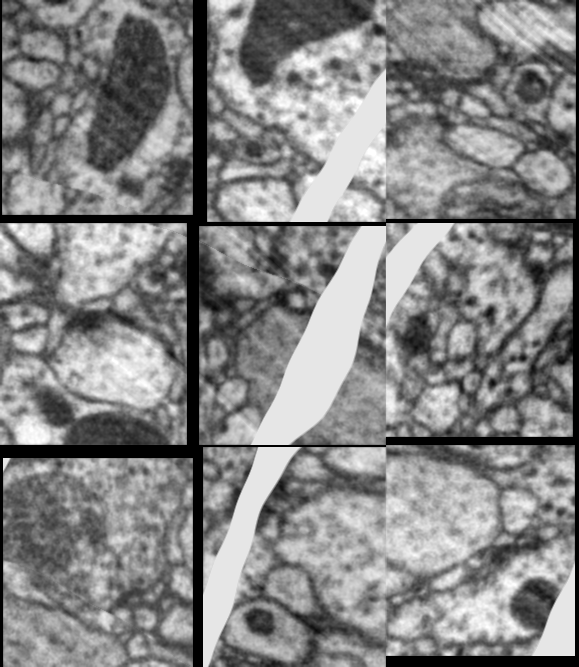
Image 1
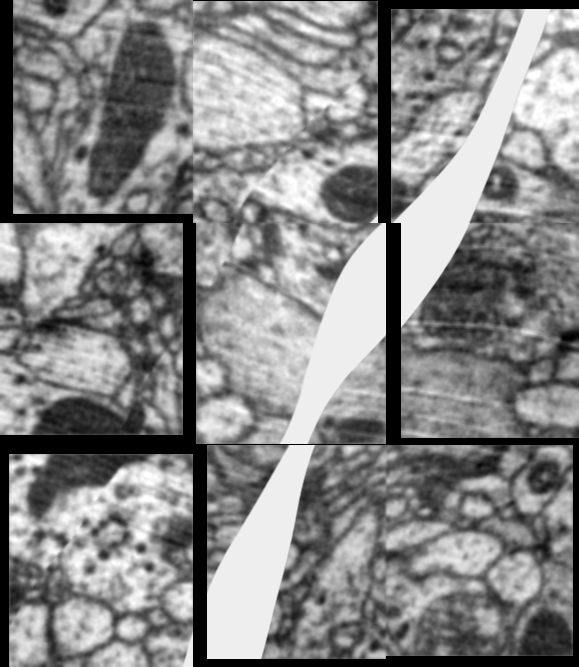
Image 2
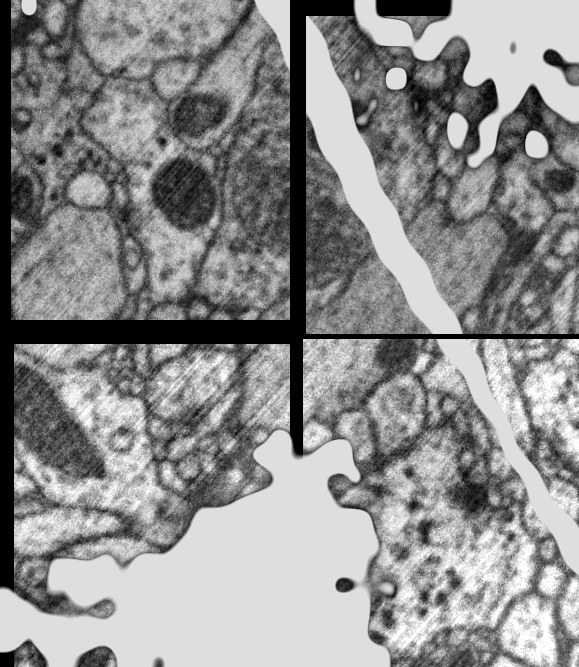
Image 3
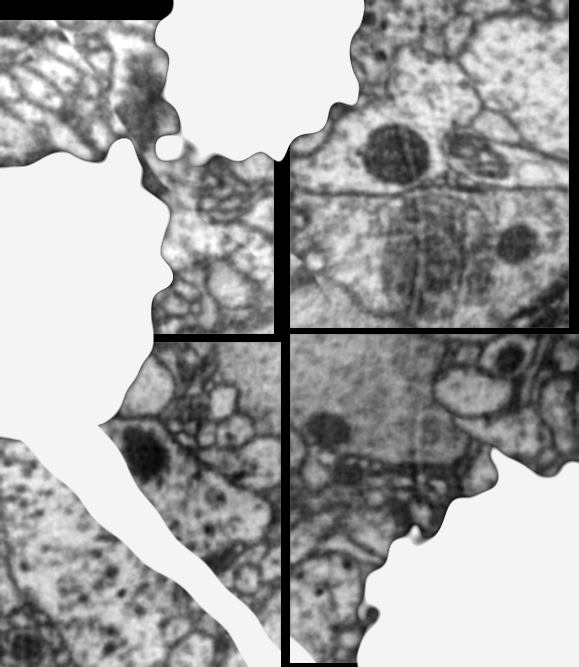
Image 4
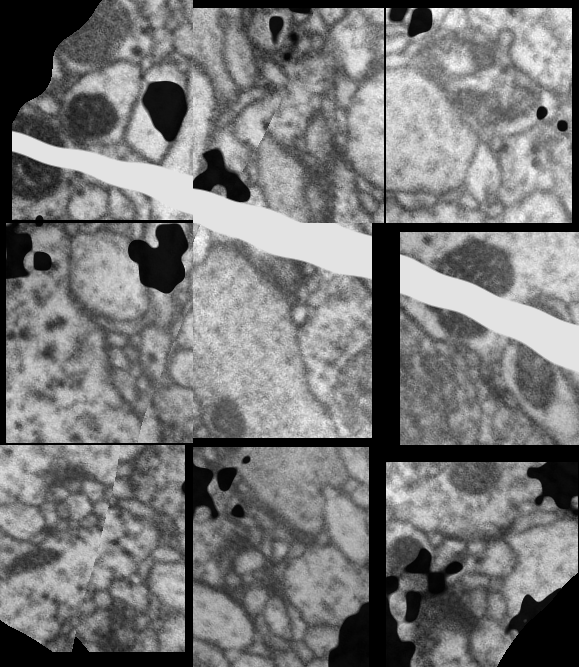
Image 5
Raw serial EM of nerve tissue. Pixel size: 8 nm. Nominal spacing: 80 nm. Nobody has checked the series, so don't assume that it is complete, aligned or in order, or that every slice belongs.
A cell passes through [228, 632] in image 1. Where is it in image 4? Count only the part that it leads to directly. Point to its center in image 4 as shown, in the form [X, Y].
[481, 160]

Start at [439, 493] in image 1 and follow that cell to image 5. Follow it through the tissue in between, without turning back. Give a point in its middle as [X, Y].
[399, 135]

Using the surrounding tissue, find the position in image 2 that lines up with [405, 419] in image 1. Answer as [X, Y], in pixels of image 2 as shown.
[150, 603]

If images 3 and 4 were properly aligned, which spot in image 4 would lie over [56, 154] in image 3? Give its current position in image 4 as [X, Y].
[369, 30]

